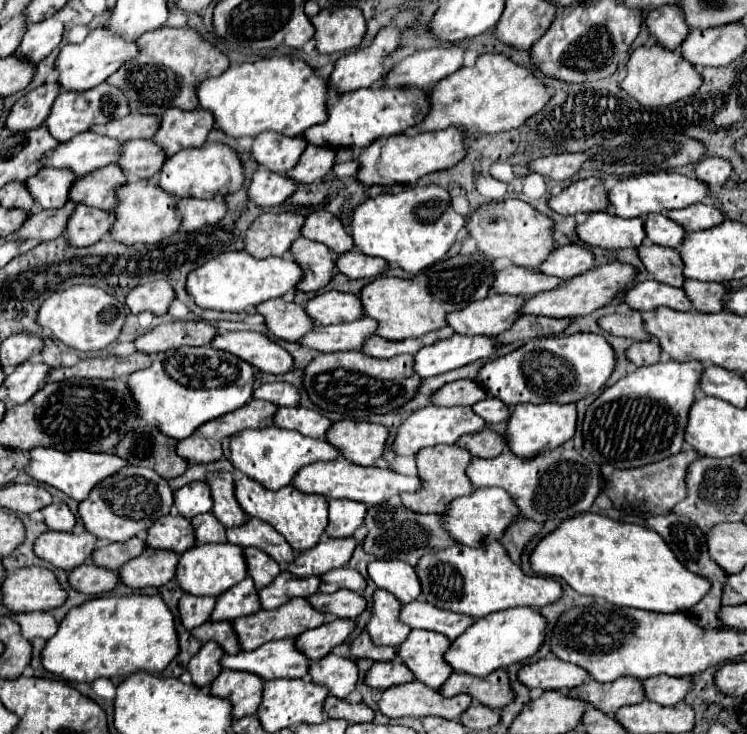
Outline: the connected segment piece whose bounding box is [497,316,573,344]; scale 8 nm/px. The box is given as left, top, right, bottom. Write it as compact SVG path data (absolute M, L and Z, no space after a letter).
M521 316L507 332L499 334L497 338L503 340L503 344L511 344L511 342L525 342L525 340L541 338L541 336L557 336L557 334L563 334L563 330L571 322L573 320L567 320L567 318Z

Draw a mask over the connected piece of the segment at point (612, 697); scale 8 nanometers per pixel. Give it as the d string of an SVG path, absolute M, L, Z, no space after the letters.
M625 676L609 684L587 680L579 688L571 690L569 694L579 700L589 702L591 706L599 708L605 714L615 714L621 706L639 704L645 700L643 682L635 680L633 676Z

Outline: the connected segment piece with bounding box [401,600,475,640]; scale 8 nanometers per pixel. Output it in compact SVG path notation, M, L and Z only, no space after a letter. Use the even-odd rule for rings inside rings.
M409 602L401 608L401 620L411 628L433 630L445 634L449 640L461 636L469 626L475 624L475 618L463 616L457 612L441 610L429 602Z

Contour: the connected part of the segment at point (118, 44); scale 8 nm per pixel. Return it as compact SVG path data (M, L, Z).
M95 28L87 34L87 38L81 44L67 44L61 48L61 52L55 60L55 70L59 72L57 84L65 92L91 90L95 86L99 86L101 82L105 82L107 76L111 76L123 62L131 60L131 56L135 56L135 52L137 52L135 42L113 36L109 30Z

